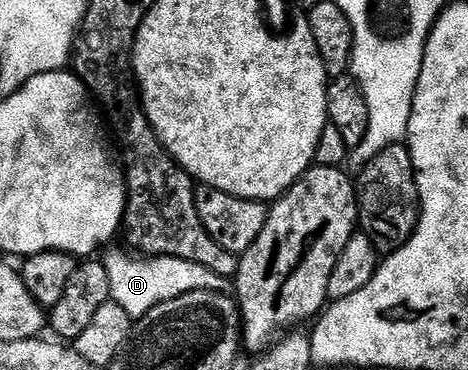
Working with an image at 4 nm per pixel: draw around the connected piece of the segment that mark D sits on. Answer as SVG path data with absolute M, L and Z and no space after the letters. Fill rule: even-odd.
M106 251L103 263L107 270L107 278L111 278L109 295L127 314L139 318L147 314L159 302L167 302L171 298L179 298L191 290L211 290L212 292L225 292L226 277L207 270L207 266L199 266L195 262L187 262L183 258L174 256L149 256L142 258L137 254L125 252ZM133 255L133 256L128 256Z

